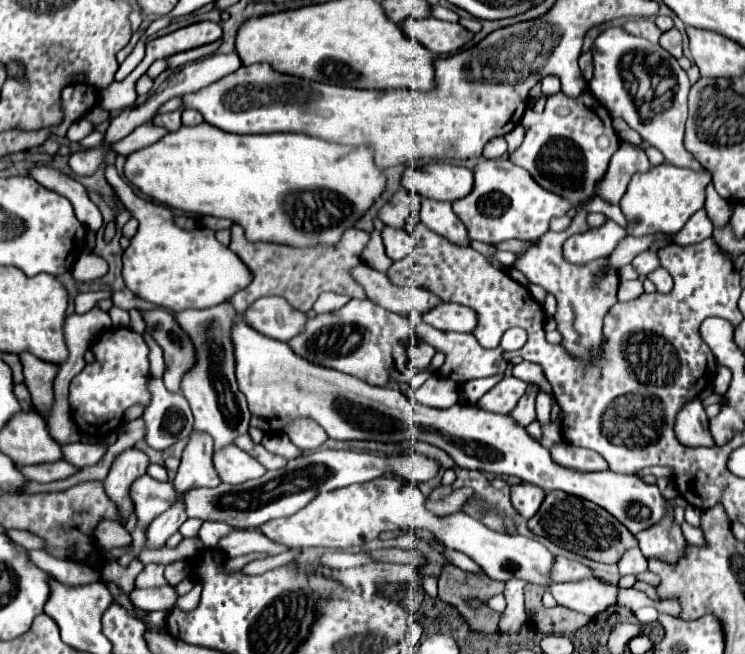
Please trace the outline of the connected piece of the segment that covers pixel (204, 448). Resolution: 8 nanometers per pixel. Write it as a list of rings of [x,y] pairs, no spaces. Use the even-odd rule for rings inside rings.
[[[192,433],[184,453],[180,469],[174,477],[174,487],[178,493],[186,493],[186,489],[196,487],[214,487],[220,485],[218,473],[212,465],[212,453],[214,453],[214,441],[206,437],[206,433]]]

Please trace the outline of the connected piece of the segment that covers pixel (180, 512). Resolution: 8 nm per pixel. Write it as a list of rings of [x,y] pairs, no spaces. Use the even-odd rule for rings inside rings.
[[[178,501],[178,505],[172,505],[170,509],[166,509],[166,513],[158,515],[150,527],[148,527],[148,535],[146,535],[146,547],[160,547],[166,543],[166,539],[170,535],[174,535],[180,525],[186,521],[186,511],[182,509],[182,501]]]

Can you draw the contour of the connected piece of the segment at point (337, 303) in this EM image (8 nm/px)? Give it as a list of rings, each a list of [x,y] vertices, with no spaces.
[[[324,293],[318,297],[318,301],[314,303],[312,311],[314,313],[332,313],[336,309],[340,309],[342,305],[346,305],[350,299],[346,295],[336,295],[336,293]]]

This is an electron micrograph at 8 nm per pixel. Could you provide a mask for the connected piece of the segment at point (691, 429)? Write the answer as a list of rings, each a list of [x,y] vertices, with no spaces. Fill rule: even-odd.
[[[694,397],[678,411],[674,433],[676,433],[676,439],[688,447],[712,447],[714,445],[708,433],[708,417],[706,417],[700,397]]]

